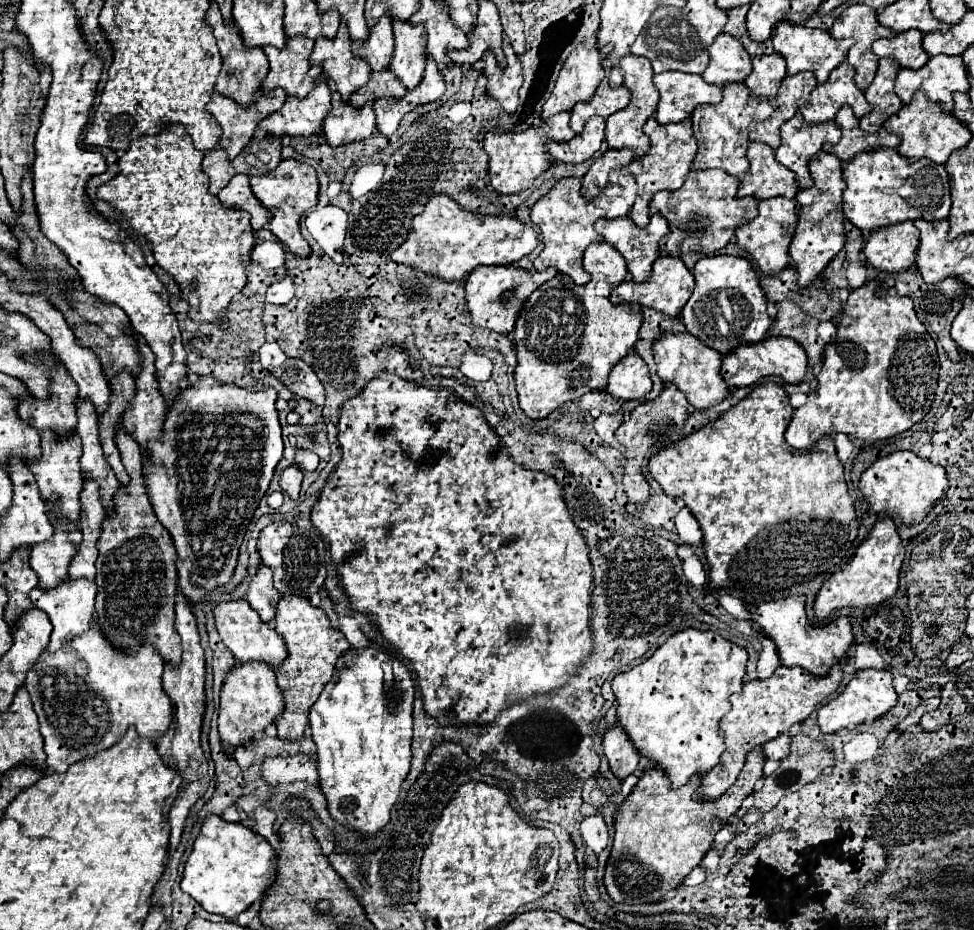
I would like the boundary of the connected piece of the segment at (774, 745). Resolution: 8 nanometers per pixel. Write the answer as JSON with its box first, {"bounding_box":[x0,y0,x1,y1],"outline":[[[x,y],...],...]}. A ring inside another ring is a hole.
{"bounding_box":[762,734,790,760],"outline":[[[782,734],[780,738],[768,742],[762,746],[766,760],[782,760],[784,756],[788,756],[788,746],[790,746],[790,736]]]}

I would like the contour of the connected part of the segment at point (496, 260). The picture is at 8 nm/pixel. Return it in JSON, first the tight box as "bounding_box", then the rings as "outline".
{"bounding_box":[390,196,538,282],"outline":[[[432,196],[432,200],[426,204],[424,212],[414,218],[412,230],[408,232],[406,242],[398,250],[394,250],[390,254],[390,258],[396,264],[410,266],[410,268],[420,270],[424,274],[436,276],[444,282],[460,282],[476,266],[510,266],[516,260],[528,256],[536,246],[538,246],[536,232],[530,226],[518,222],[516,218],[508,218],[508,216],[480,216],[480,218],[476,218],[474,214],[468,214],[466,210],[462,210],[448,196]]]}

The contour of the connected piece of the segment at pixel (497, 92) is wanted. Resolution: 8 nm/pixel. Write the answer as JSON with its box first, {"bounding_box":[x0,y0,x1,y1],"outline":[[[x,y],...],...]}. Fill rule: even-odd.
{"bounding_box":[482,38,522,114],"outline":[[[504,38],[502,48],[504,48],[508,66],[500,68],[494,54],[488,52],[482,60],[482,72],[488,80],[488,84],[486,84],[488,96],[494,98],[504,108],[504,112],[512,114],[518,106],[518,88],[522,86],[522,66],[506,38]]]}

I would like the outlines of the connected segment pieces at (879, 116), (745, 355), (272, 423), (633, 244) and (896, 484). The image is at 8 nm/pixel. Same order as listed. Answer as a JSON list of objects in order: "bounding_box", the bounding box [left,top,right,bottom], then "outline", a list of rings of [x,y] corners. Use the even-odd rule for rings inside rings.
[{"bounding_box":[860,58,902,132],"outline":[[[882,58],[874,82],[864,92],[866,100],[872,104],[872,112],[860,118],[860,128],[864,132],[878,132],[884,120],[902,108],[900,98],[894,94],[894,80],[898,74],[898,64],[892,58]]]},{"bounding_box":[722,336,808,388],"outline":[[[768,336],[760,344],[744,344],[744,348],[736,348],[732,356],[724,356],[722,360],[722,378],[730,388],[752,386],[764,376],[778,376],[788,384],[800,384],[806,376],[806,370],[808,370],[808,360],[804,348],[800,348],[800,344],[796,344],[794,340],[772,338],[772,336]]]},{"bounding_box":[144,378,284,606],"outline":[[[200,378],[196,384],[184,386],[182,396],[178,396],[176,404],[170,406],[170,410],[168,410],[168,416],[166,416],[166,422],[164,422],[164,440],[160,440],[160,444],[152,444],[152,456],[156,456],[156,468],[152,468],[152,472],[148,472],[148,468],[144,468],[144,474],[148,478],[148,494],[150,494],[152,508],[154,508],[156,516],[158,516],[158,520],[170,532],[170,536],[172,536],[172,540],[176,544],[176,550],[178,550],[176,568],[178,568],[178,576],[180,576],[178,586],[180,586],[180,592],[184,594],[184,598],[188,600],[190,606],[198,604],[208,592],[212,592],[218,586],[226,584],[234,576],[234,568],[236,568],[242,536],[244,536],[244,532],[246,532],[246,528],[250,524],[250,518],[252,518],[258,502],[262,500],[262,496],[268,490],[268,486],[272,482],[272,476],[274,476],[274,468],[282,460],[282,452],[284,452],[278,412],[276,412],[274,404],[276,404],[276,390],[272,390],[272,388],[260,390],[260,392],[248,392],[248,390],[242,390],[242,388],[234,386],[234,384],[222,384],[222,382],[212,380],[212,378]]]},{"bounding_box":[594,214,670,284],"outline":[[[654,214],[654,216],[650,218],[650,224],[648,224],[644,230],[636,228],[634,222],[628,220],[628,218],[598,220],[594,228],[596,228],[596,232],[604,238],[604,242],[612,244],[612,246],[626,258],[628,270],[630,270],[632,280],[634,280],[636,284],[642,284],[642,282],[646,282],[646,280],[650,278],[650,274],[652,274],[652,264],[654,264],[654,260],[658,258],[658,242],[660,242],[662,236],[666,236],[666,234],[670,232],[668,222],[666,222],[664,216],[660,216],[660,214]]]},{"bounding_box":[860,452,948,526],"outline":[[[894,452],[876,460],[860,476],[860,492],[864,494],[872,514],[888,514],[904,526],[920,524],[926,514],[940,502],[948,490],[946,472],[942,466],[932,464],[914,452]]]}]

